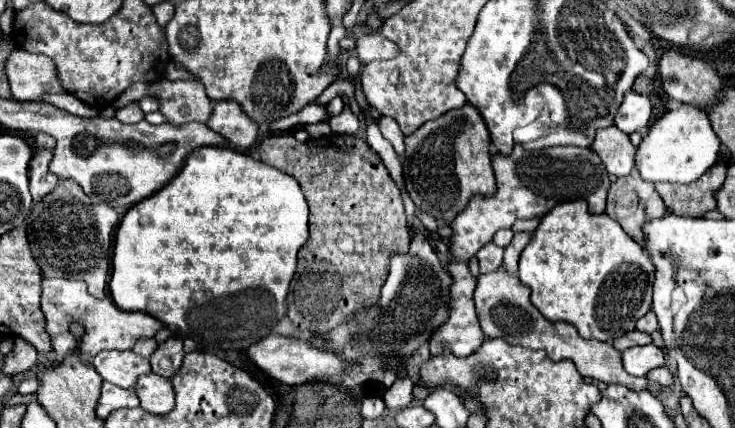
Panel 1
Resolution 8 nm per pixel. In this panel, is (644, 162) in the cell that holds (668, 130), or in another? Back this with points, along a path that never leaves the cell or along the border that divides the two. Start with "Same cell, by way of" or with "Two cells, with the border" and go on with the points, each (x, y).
Same cell, by way of (649, 162)

